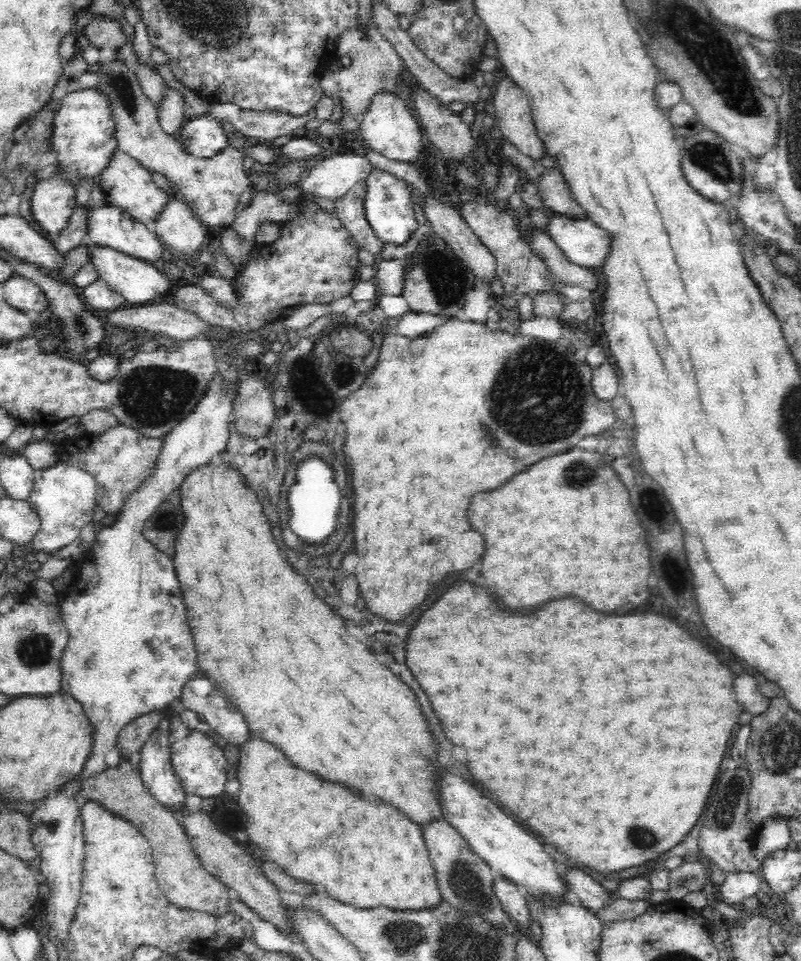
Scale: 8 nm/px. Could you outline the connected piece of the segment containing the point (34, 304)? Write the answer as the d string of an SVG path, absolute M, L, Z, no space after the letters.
M14 274L3 284L5 302L21 311L32 310L36 314L49 308L49 302L41 288Z

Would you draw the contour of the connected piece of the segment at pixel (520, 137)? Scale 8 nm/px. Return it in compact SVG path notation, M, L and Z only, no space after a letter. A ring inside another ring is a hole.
M507 75L493 94L496 131L500 131L524 156L540 162L546 147L538 136L526 93Z

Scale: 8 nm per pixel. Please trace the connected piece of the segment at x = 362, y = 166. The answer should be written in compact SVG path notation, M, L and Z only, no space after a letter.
M351 153L332 155L329 158L324 157L313 161L306 169L306 174L298 180L298 186L303 193L310 193L320 198L330 198L334 201L346 195L359 180L366 179L373 169L373 165L366 156Z

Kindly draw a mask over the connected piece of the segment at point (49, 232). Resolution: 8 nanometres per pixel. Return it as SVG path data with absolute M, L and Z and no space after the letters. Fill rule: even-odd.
M62 175L50 176L37 182L31 198L32 213L37 225L44 234L55 241L63 228L68 226L71 214L76 206L76 183Z

